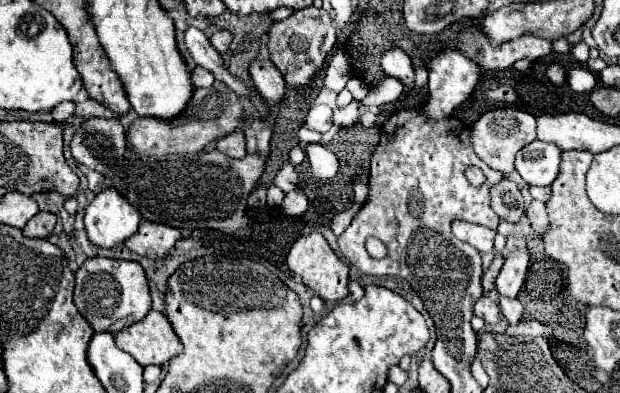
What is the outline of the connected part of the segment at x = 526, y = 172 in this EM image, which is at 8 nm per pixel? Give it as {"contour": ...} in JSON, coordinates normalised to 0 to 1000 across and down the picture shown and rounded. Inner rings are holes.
{"contour":[[[858,359],[832,389],[829,430],[852,471],[890,471],[903,435],[906,384],[877,359]]]}

